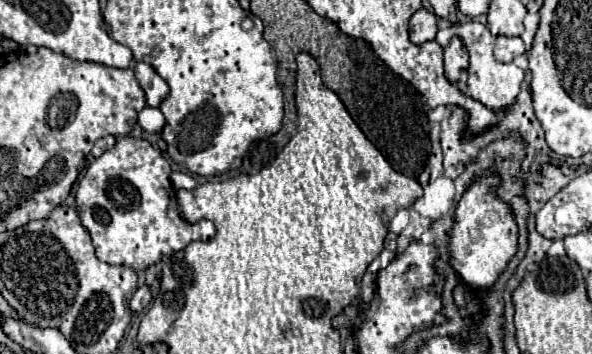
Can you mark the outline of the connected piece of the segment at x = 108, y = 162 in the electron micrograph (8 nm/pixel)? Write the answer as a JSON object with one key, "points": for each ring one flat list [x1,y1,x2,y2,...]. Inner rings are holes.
{"points":[[131,136,119,138,111,150,91,162,83,180,77,184,75,202,81,222,93,238,99,260,145,270,163,256,171,256,195,240,213,240,213,222,201,220,189,224,181,218,169,176,171,166,163,154,147,140]]}

